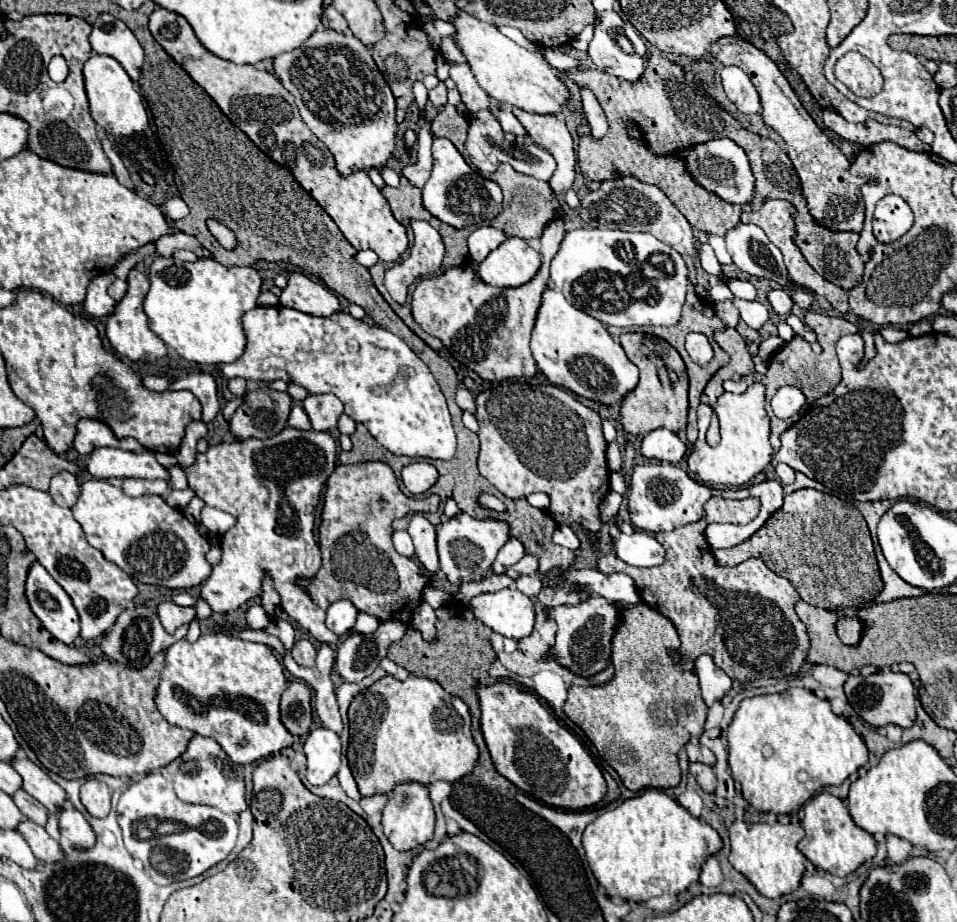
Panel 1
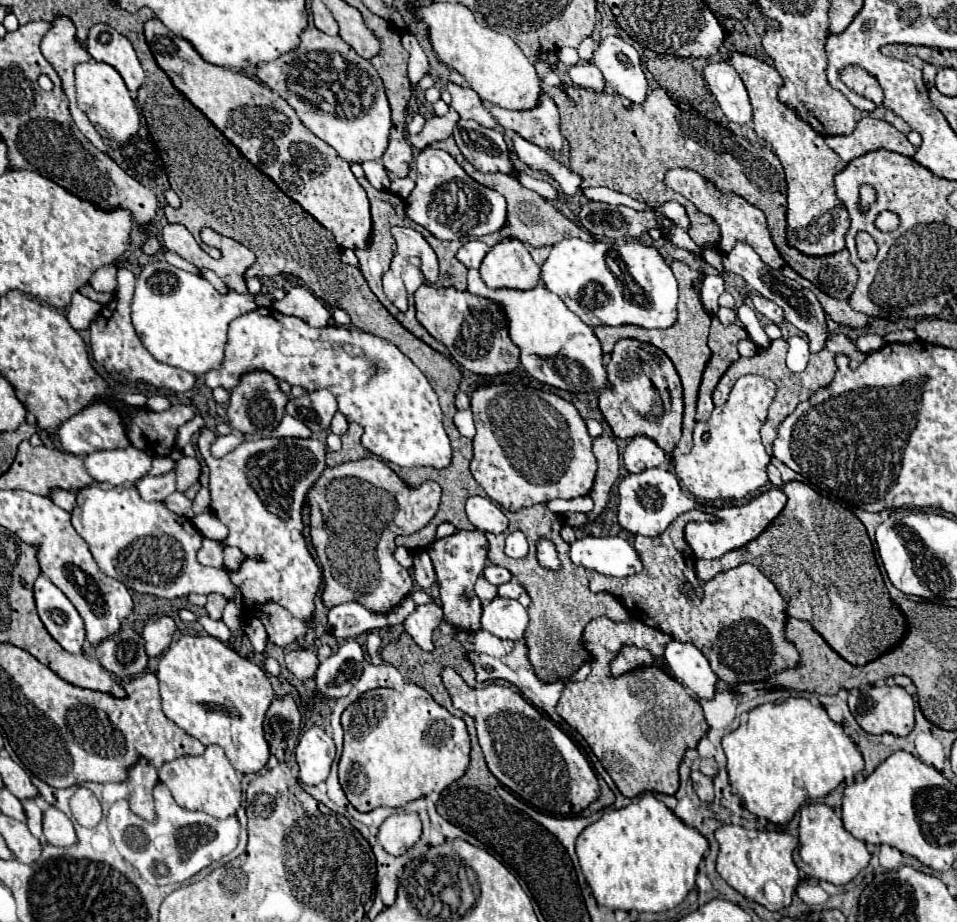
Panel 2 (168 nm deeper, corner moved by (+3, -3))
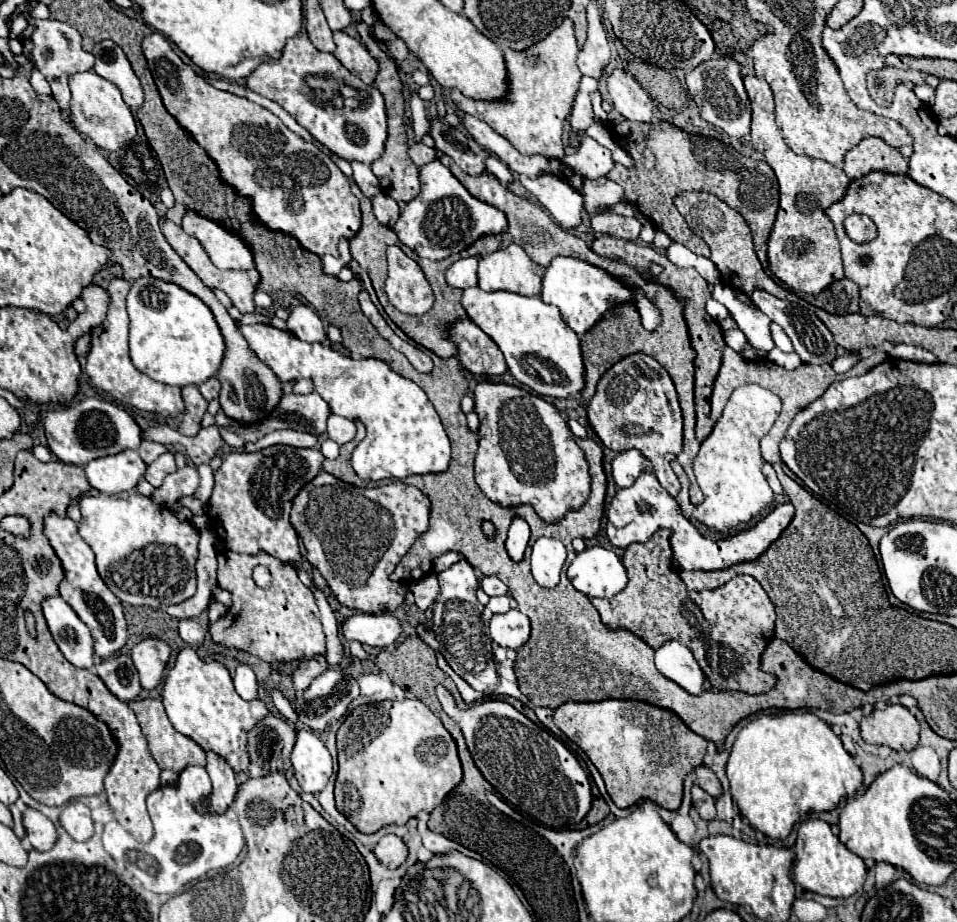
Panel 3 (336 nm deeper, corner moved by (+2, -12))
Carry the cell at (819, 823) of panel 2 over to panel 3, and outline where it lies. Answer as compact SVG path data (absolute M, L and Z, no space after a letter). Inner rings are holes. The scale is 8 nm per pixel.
M809 819L799 825L795 843L795 867L793 881L805 891L829 895L829 897L851 897L857 893L867 877L867 867L863 859L851 853L837 835L833 835L831 825L823 819Z

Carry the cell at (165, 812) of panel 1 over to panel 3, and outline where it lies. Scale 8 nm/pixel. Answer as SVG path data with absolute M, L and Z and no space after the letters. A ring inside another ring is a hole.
M187 767L179 775L175 789L169 785L155 789L147 797L147 809L155 827L155 835L149 843L139 843L117 821L107 823L103 831L103 847L115 860L117 869L125 871L153 893L175 895L203 873L231 865L245 845L237 813L227 809L223 815L199 815L189 801L199 799L209 791L211 781L205 767Z

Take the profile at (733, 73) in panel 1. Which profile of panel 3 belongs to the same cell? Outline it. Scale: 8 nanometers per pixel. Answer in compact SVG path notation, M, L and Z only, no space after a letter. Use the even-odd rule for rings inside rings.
M719 57L719 59L709 59L701 65L697 65L691 73L685 77L687 91L693 95L695 103L701 109L701 117L729 133L731 137L745 137L749 133L749 123L751 123L751 105L743 87L741 79L741 67L735 63L731 57Z

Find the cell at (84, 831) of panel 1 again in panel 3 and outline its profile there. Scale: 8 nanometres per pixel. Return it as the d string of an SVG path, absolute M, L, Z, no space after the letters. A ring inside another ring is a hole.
M27 809L23 813L23 825L27 829L27 839L33 843L37 851L49 851L55 845L57 829L49 817L35 809Z

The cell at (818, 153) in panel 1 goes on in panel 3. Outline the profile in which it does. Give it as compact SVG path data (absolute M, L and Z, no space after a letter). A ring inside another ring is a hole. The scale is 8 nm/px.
M743 75L743 83L753 109L751 145L767 157L767 163L773 167L779 181L781 203L767 247L771 271L791 289L815 295L833 281L843 277L839 239L835 235L831 219L825 215L825 209L845 195L849 177L837 165L793 153L783 141L779 127L775 125L775 103L769 83L755 75Z

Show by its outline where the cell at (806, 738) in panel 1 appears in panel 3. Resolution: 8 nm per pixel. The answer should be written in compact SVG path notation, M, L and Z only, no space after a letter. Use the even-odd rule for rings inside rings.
M809 711L761 715L743 727L731 747L727 777L739 811L755 829L773 839L785 839L803 813L835 809L863 781L861 769L843 749L841 739Z

